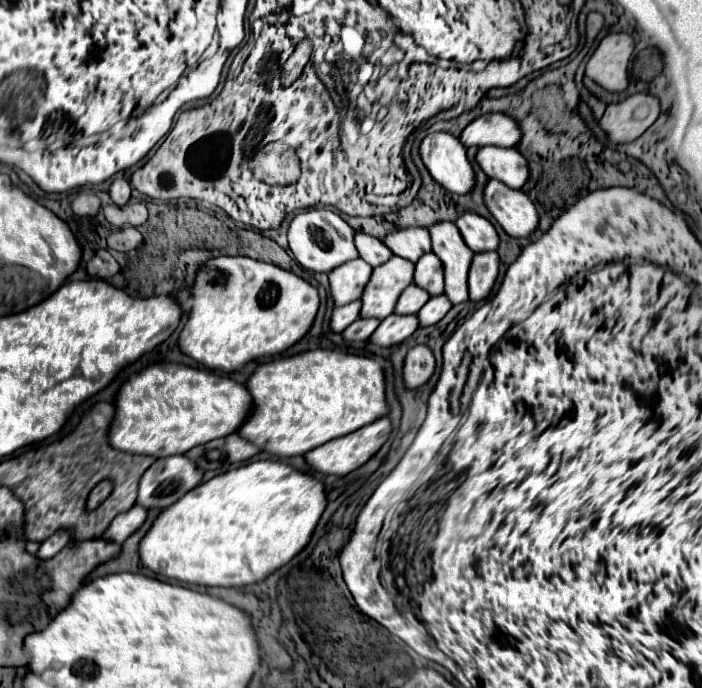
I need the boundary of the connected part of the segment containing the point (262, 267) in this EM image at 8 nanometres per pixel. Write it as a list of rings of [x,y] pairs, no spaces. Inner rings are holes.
[[[217,256],[209,258],[195,272],[191,288],[191,310],[183,332],[179,334],[179,350],[209,370],[233,372],[249,360],[271,356],[287,350],[301,340],[313,324],[319,308],[317,290],[297,274],[275,264],[259,262],[249,256]]]

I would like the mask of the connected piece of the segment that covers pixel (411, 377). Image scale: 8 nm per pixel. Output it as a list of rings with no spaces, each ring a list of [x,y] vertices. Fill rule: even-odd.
[[[415,346],[407,352],[403,364],[403,384],[407,390],[423,386],[435,370],[433,352],[427,346]]]

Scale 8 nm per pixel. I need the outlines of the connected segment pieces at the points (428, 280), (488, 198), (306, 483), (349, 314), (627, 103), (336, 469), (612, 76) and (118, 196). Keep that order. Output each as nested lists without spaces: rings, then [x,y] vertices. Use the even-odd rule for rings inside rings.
[[[423,254],[419,262],[415,264],[415,274],[413,274],[413,284],[429,292],[431,296],[443,294],[443,266],[435,254]]]
[[[489,180],[485,184],[483,200],[491,216],[509,236],[523,238],[537,228],[539,214],[521,190],[511,190],[497,180]]]
[[[257,460],[201,482],[177,502],[163,508],[153,526],[139,542],[139,562],[165,578],[199,586],[247,586],[261,582],[267,574],[287,564],[311,538],[325,510],[325,490],[319,480],[295,470],[289,464]]]
[[[355,300],[351,304],[335,308],[331,314],[331,320],[329,320],[329,328],[333,332],[343,332],[351,322],[355,322],[359,318],[359,306],[361,306],[361,302]]]
[[[633,94],[617,104],[609,104],[599,126],[613,144],[633,142],[659,116],[659,100],[649,94]]]
[[[383,416],[383,418],[379,418],[379,420],[375,420],[375,422],[359,428],[359,430],[355,430],[355,432],[351,432],[351,434],[333,438],[333,440],[329,440],[329,442],[313,448],[311,452],[303,454],[303,458],[305,458],[305,462],[307,462],[313,470],[317,470],[317,472],[321,472],[321,474],[345,476],[345,474],[353,472],[355,468],[359,468],[361,464],[365,464],[365,462],[385,444],[385,440],[389,438],[389,434],[391,434],[391,422],[389,422],[387,416]]]
[[[627,34],[605,36],[585,64],[585,76],[607,92],[623,92],[627,88],[627,66],[633,52],[633,38]]]
[[[119,178],[111,184],[109,188],[109,196],[111,200],[117,204],[117,206],[125,206],[131,198],[131,184],[125,180],[125,178]]]

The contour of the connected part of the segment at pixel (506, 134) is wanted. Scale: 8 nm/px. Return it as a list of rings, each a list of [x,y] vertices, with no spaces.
[[[483,114],[465,126],[459,140],[463,146],[503,146],[511,148],[519,140],[517,122],[507,114]]]

